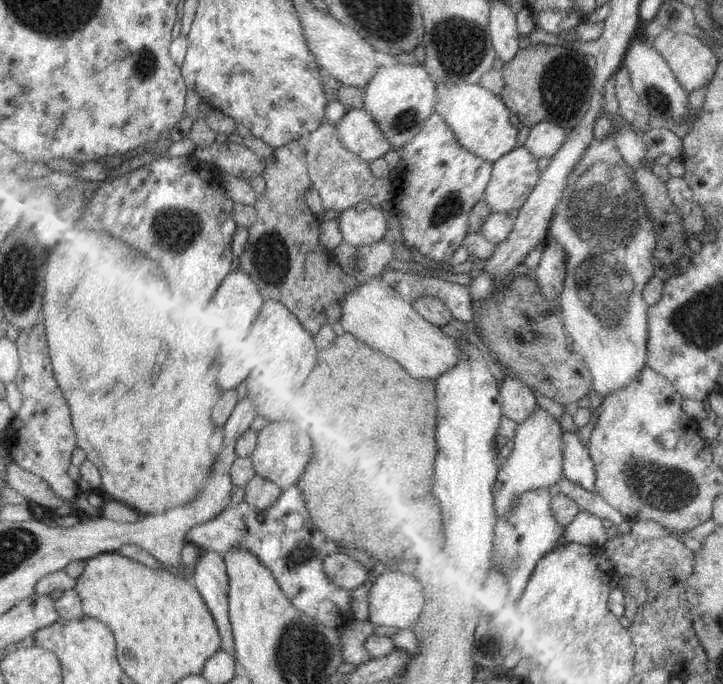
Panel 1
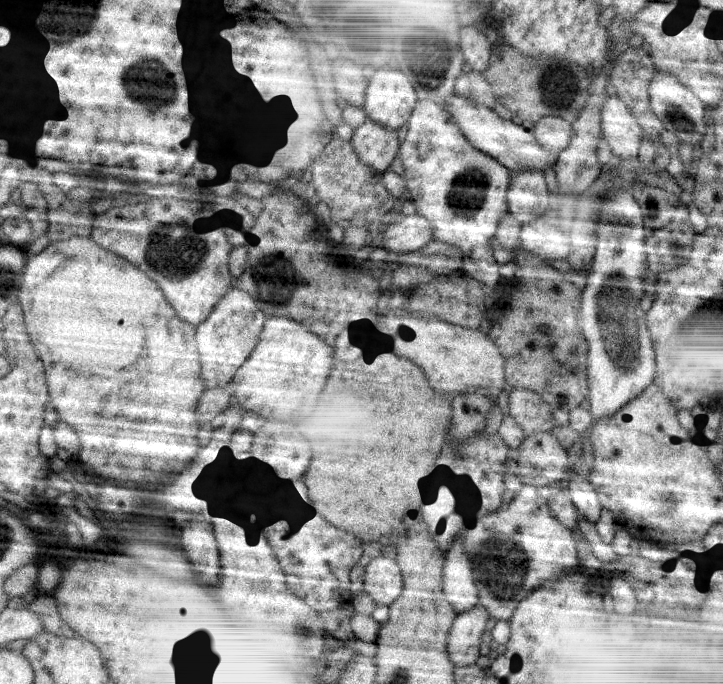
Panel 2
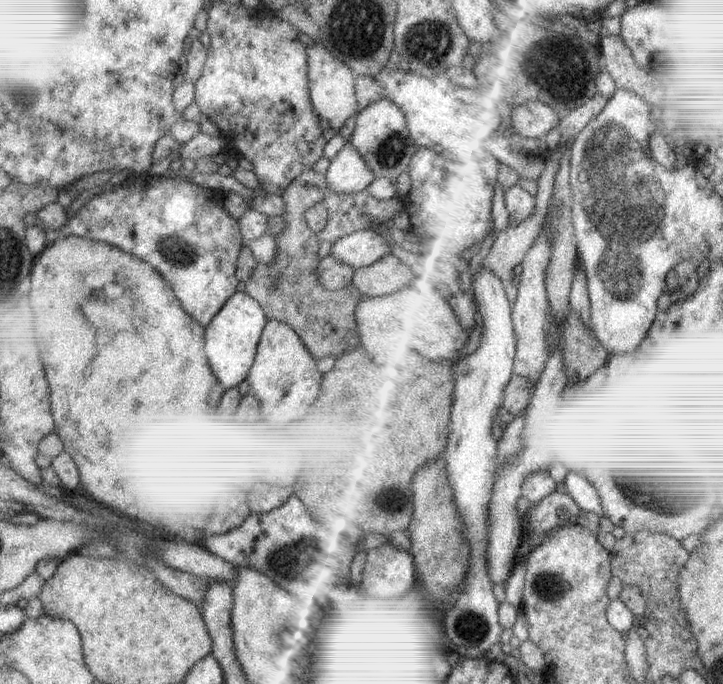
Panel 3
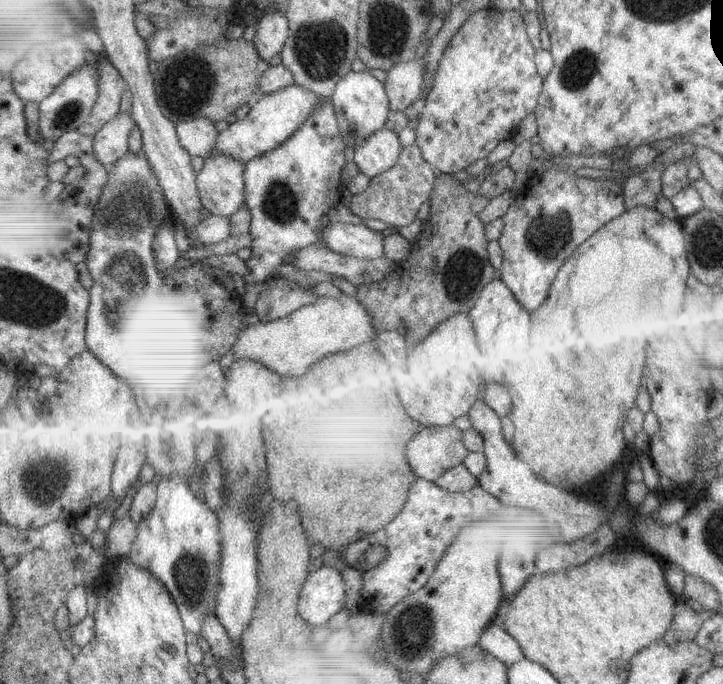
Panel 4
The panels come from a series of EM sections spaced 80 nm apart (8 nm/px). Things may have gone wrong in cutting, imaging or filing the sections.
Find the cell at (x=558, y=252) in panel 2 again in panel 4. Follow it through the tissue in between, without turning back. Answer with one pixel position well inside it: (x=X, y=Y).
(x=215, y=228)

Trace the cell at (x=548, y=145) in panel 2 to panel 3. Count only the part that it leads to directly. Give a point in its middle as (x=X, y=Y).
(x=533, y=119)

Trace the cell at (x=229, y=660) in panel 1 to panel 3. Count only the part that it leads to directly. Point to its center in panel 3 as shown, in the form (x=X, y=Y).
(x=206, y=674)

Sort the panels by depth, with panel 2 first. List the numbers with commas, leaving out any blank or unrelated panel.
2, 4, 1, 3

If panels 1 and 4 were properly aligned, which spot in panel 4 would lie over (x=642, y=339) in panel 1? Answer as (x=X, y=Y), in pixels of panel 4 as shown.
(x=93, y=320)

